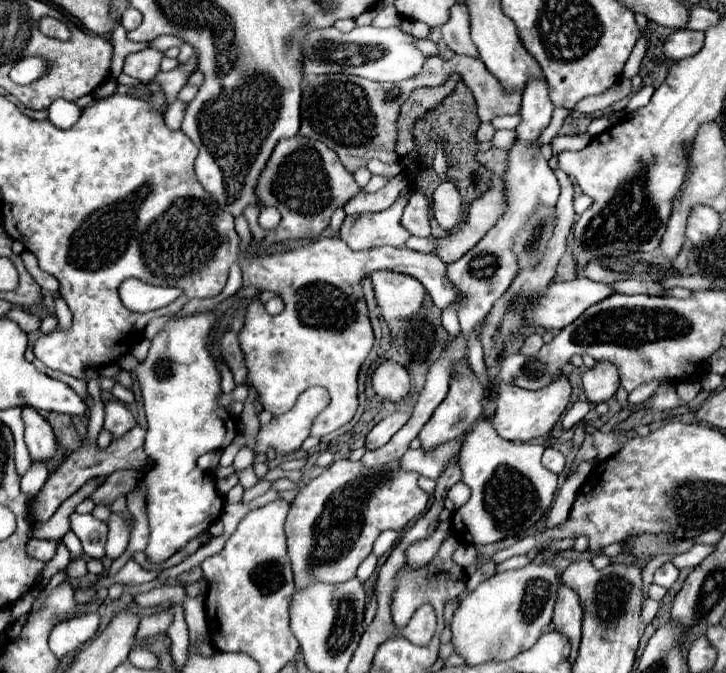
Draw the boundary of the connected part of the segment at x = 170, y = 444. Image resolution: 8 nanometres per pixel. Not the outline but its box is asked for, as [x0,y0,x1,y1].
[116,312,236,562]

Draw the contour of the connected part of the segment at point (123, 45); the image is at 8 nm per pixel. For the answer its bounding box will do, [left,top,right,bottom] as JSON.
[110,24,146,79]

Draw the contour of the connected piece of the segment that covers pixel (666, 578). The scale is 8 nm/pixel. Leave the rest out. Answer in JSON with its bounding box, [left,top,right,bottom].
[654,562,678,588]

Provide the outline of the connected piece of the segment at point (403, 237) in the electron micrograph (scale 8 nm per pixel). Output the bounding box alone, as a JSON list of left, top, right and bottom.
[340,188,410,250]

